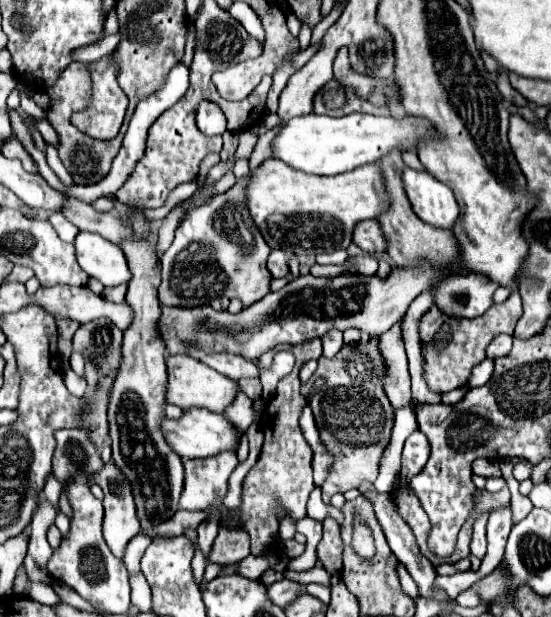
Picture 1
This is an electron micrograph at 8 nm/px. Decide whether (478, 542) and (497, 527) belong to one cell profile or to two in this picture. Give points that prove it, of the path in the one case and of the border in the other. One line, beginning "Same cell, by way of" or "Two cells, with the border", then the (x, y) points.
Two cells, with the border (482, 559), (484, 559), (484, 556), (487, 552), (487, 536), (485, 529), (489, 520), (489, 513)

